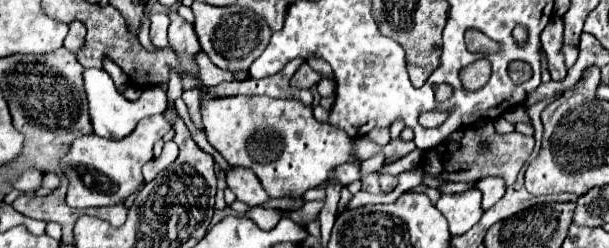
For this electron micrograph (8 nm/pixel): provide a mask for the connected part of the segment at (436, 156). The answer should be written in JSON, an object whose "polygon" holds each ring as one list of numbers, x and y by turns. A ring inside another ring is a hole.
{"polygon":[[483,120,477,122,473,126,469,126,465,130,465,136,459,144,455,142,441,142,437,148,431,148,425,152,423,156,423,166,427,172,427,178,423,184,437,188,441,182,447,180,455,180,455,182,477,182,485,176,501,176,505,178,507,186,511,186,523,166,523,162,529,158,529,154,533,152,535,146,535,138,533,136,523,136,519,132,511,132,511,134,497,134,493,130,493,122,491,120],[481,142,489,144,487,152,481,152]]}

